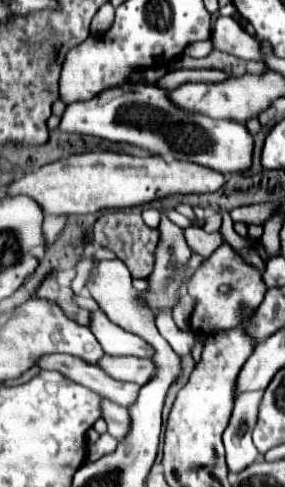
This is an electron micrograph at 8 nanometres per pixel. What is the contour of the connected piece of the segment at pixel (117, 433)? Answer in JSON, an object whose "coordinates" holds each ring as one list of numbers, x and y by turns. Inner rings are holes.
{"coordinates":[[100,398,100,408,102,408,102,418,108,424,108,432,116,440,122,440,130,428,130,418,128,418,126,408,116,406,114,402,108,402,106,398]]}

